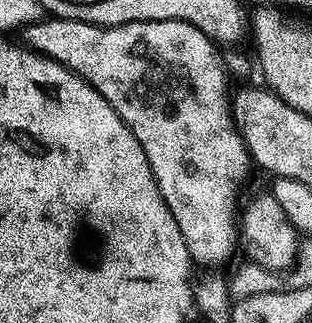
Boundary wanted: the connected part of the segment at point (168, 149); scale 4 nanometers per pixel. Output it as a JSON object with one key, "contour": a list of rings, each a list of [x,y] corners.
{"contour":[[[53,16],[25,27],[24,34],[26,34],[26,38],[24,38],[25,45],[37,50],[39,54],[46,54],[52,60],[64,64],[69,70],[79,74],[88,84],[92,84],[92,88],[96,88],[100,92],[100,96],[104,96],[104,100],[108,100],[108,104],[112,104],[112,108],[118,113],[120,120],[124,120],[124,124],[128,124],[132,136],[136,136],[136,140],[140,140],[140,148],[144,148],[144,156],[148,156],[148,164],[156,176],[156,184],[160,188],[160,192],[164,196],[172,216],[176,216],[176,224],[180,224],[180,236],[184,236],[184,244],[188,244],[188,252],[191,259],[197,265],[199,262],[202,266],[210,266],[206,268],[218,268],[214,266],[228,261],[233,256],[234,249],[237,251],[240,246],[240,204],[238,208],[238,193],[241,192],[242,185],[245,184],[250,170],[252,171],[252,159],[250,153],[246,150],[246,144],[242,139],[242,132],[238,123],[234,119],[232,89],[230,90],[232,78],[228,73],[228,66],[224,61],[223,55],[222,58],[218,55],[219,47],[214,39],[209,38],[204,32],[200,32],[200,28],[180,20],[125,22],[122,26],[101,27],[93,26],[87,22],[77,22],[76,20],[55,18]]]}

